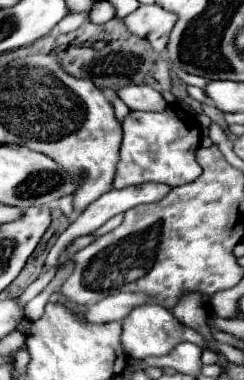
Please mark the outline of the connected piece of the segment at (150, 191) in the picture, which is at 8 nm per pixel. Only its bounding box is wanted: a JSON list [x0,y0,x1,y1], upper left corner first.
[45,183,171,271]

